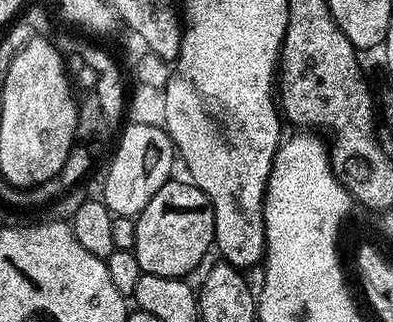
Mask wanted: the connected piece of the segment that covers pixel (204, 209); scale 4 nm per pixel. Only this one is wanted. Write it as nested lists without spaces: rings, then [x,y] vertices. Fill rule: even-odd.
[[[169,180],[154,192],[150,204],[136,218],[136,248],[141,271],[154,276],[184,278],[203,260],[214,246],[214,212],[210,200],[191,181],[176,182]]]

